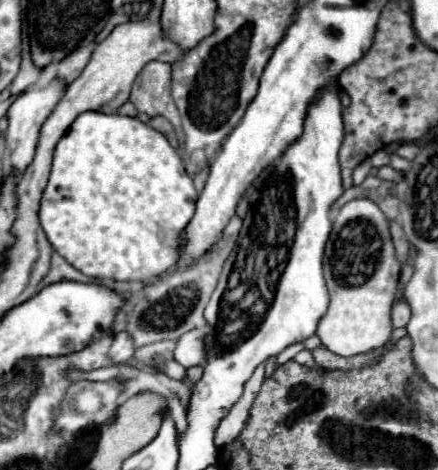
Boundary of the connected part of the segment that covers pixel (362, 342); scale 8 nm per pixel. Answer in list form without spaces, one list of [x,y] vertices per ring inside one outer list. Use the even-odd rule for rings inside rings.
[[[355,199],[343,205],[333,221],[323,257],[331,303],[319,321],[317,337],[329,351],[341,357],[353,357],[389,341],[393,331],[391,303],[399,283],[399,271],[401,263],[395,257],[389,221],[381,209],[369,199]]]

